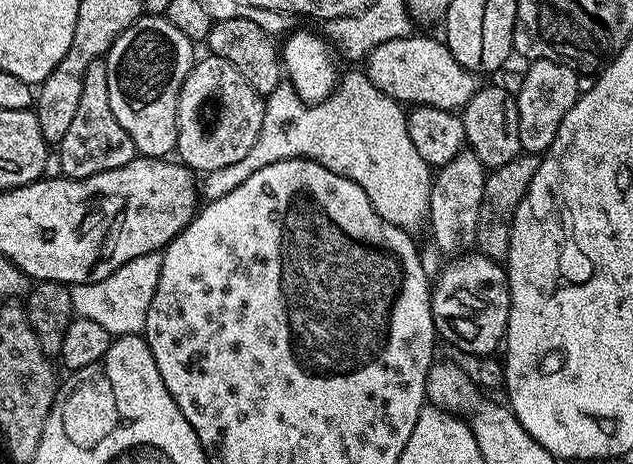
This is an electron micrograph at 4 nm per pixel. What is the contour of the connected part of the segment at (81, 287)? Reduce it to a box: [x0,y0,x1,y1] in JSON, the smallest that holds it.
[70,253,161,336]

